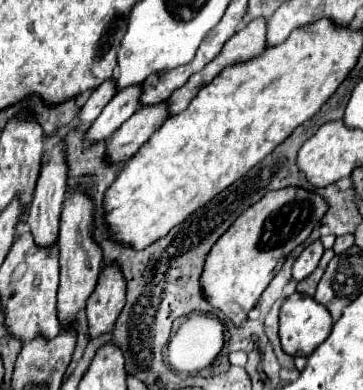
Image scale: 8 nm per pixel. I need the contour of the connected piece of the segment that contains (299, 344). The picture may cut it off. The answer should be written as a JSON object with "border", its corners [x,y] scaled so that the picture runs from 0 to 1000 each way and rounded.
{"border":[[[807,751],[774,782],[774,890],[807,915],[851,915],[906,864],[912,838],[906,797],[851,756]]]}

